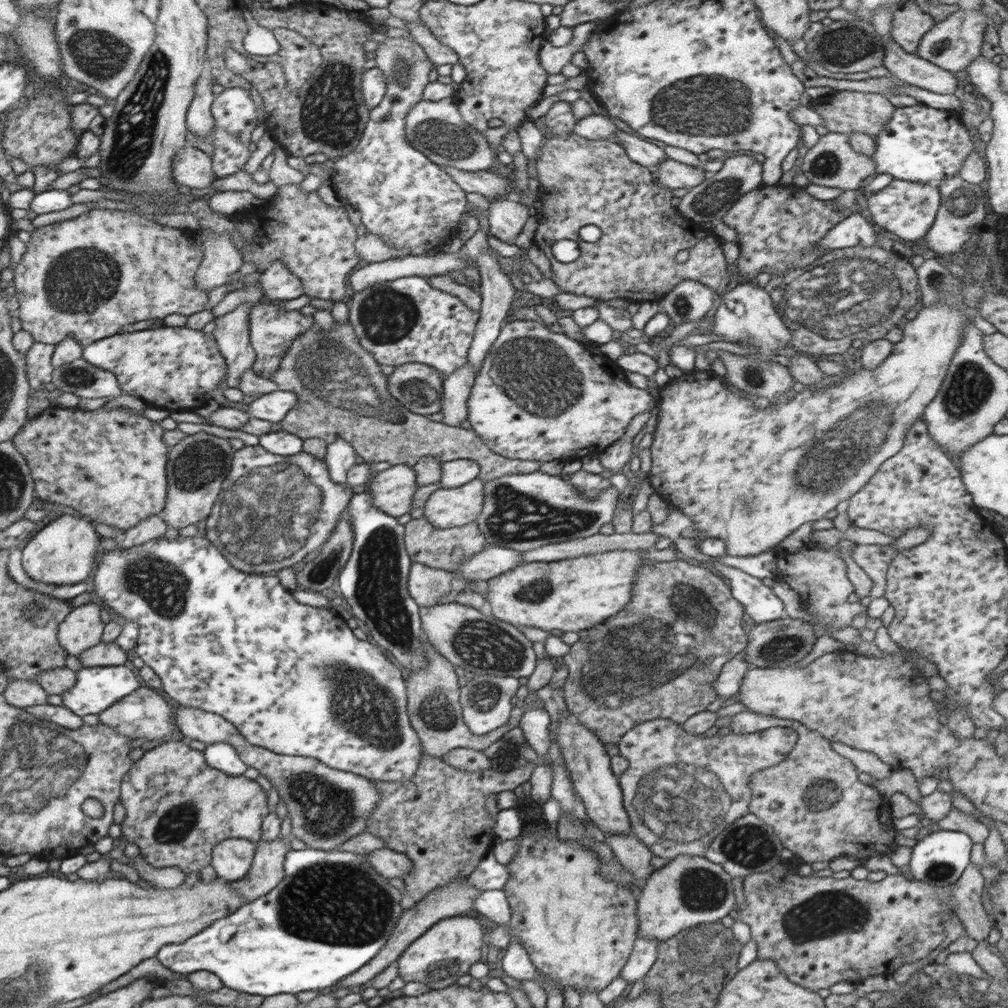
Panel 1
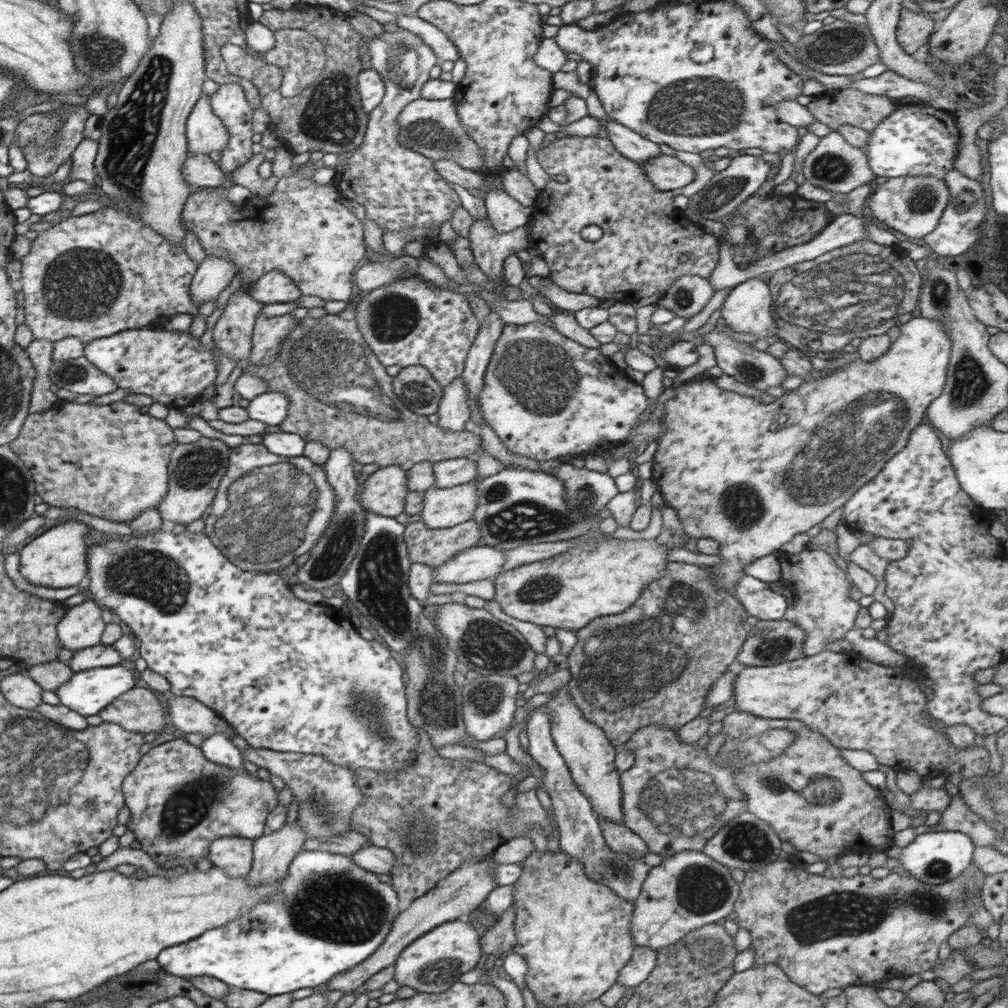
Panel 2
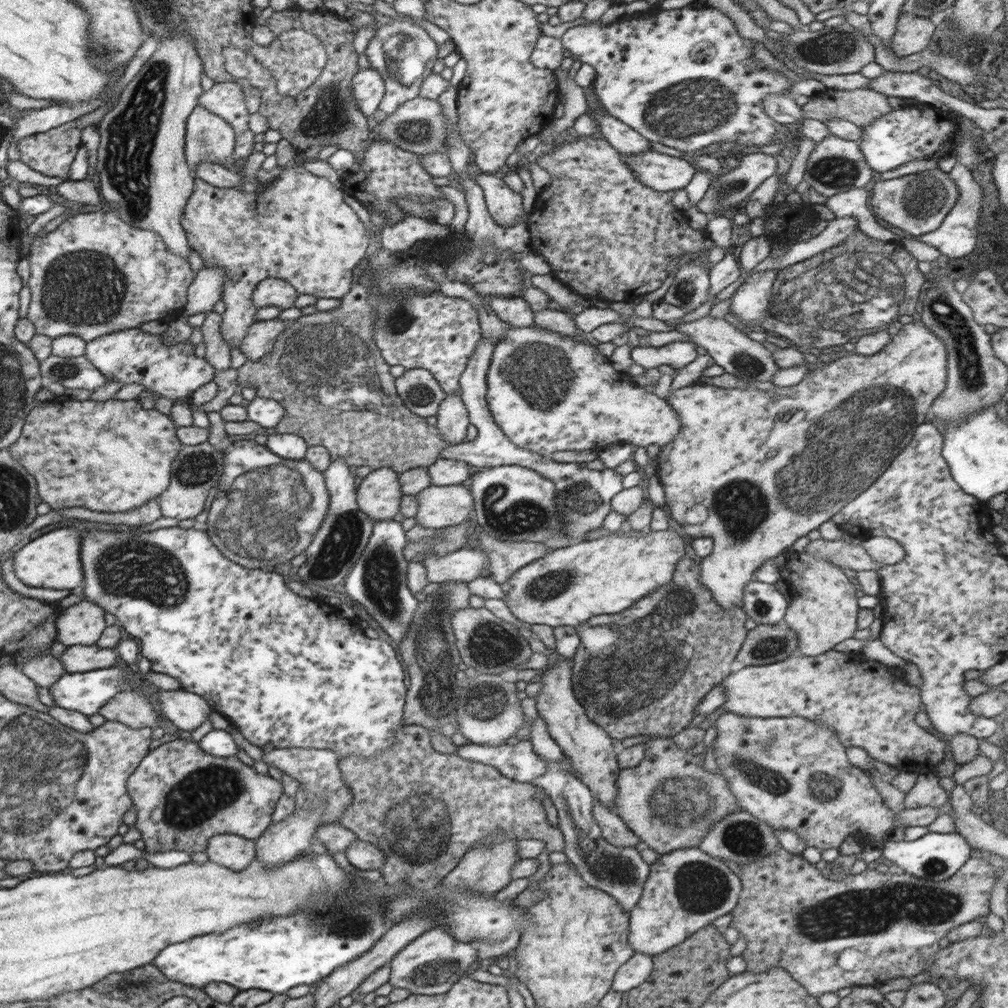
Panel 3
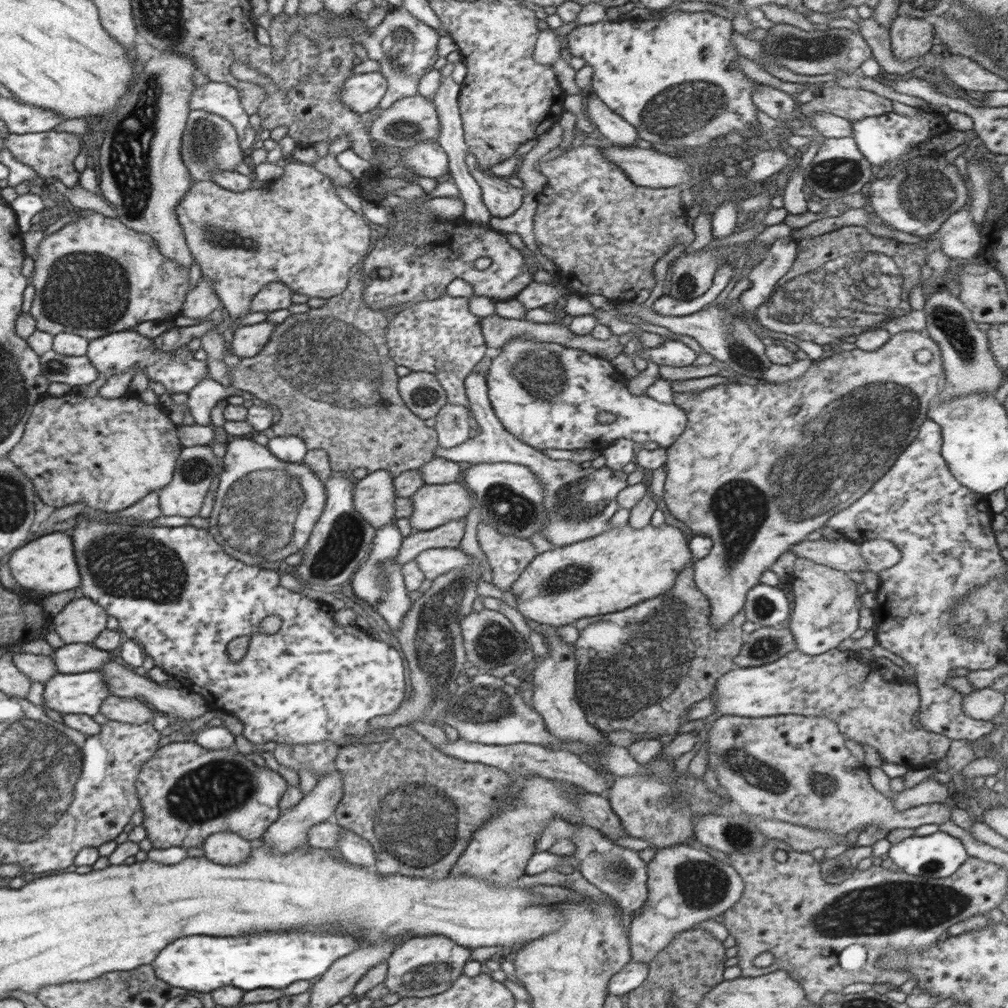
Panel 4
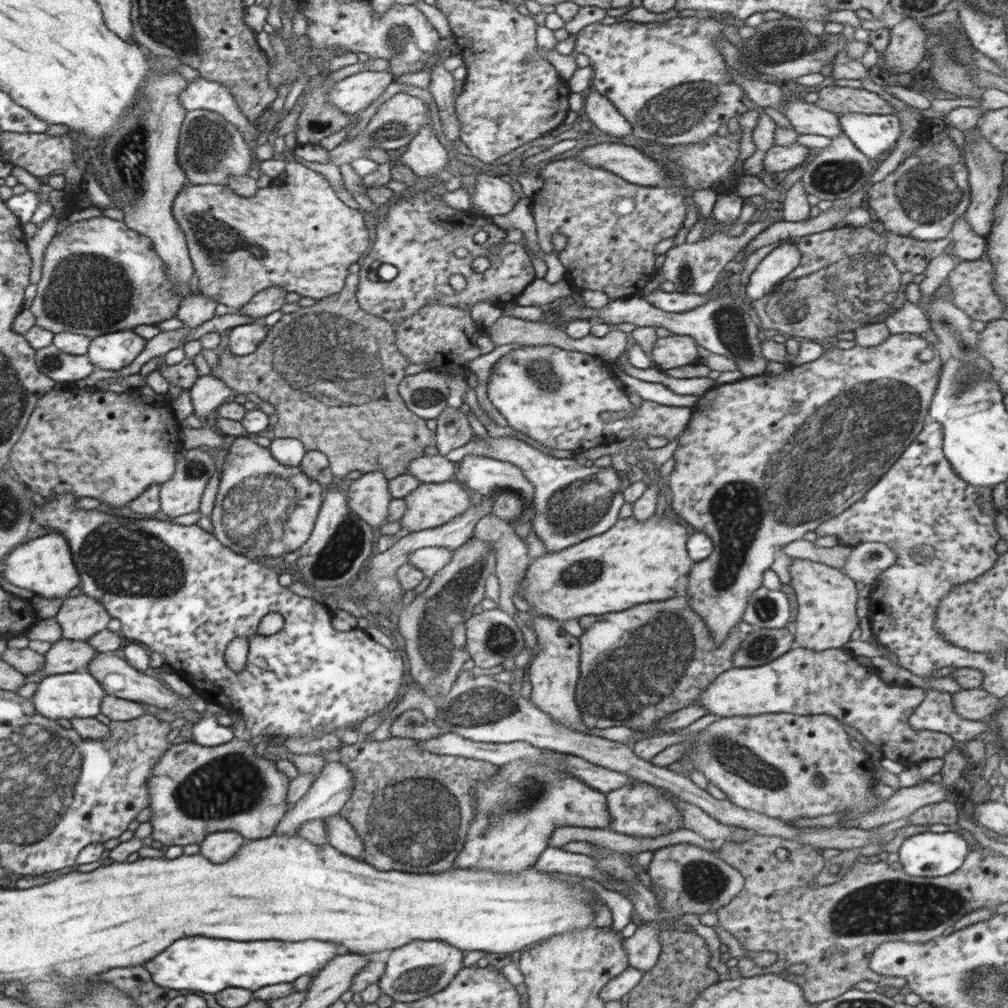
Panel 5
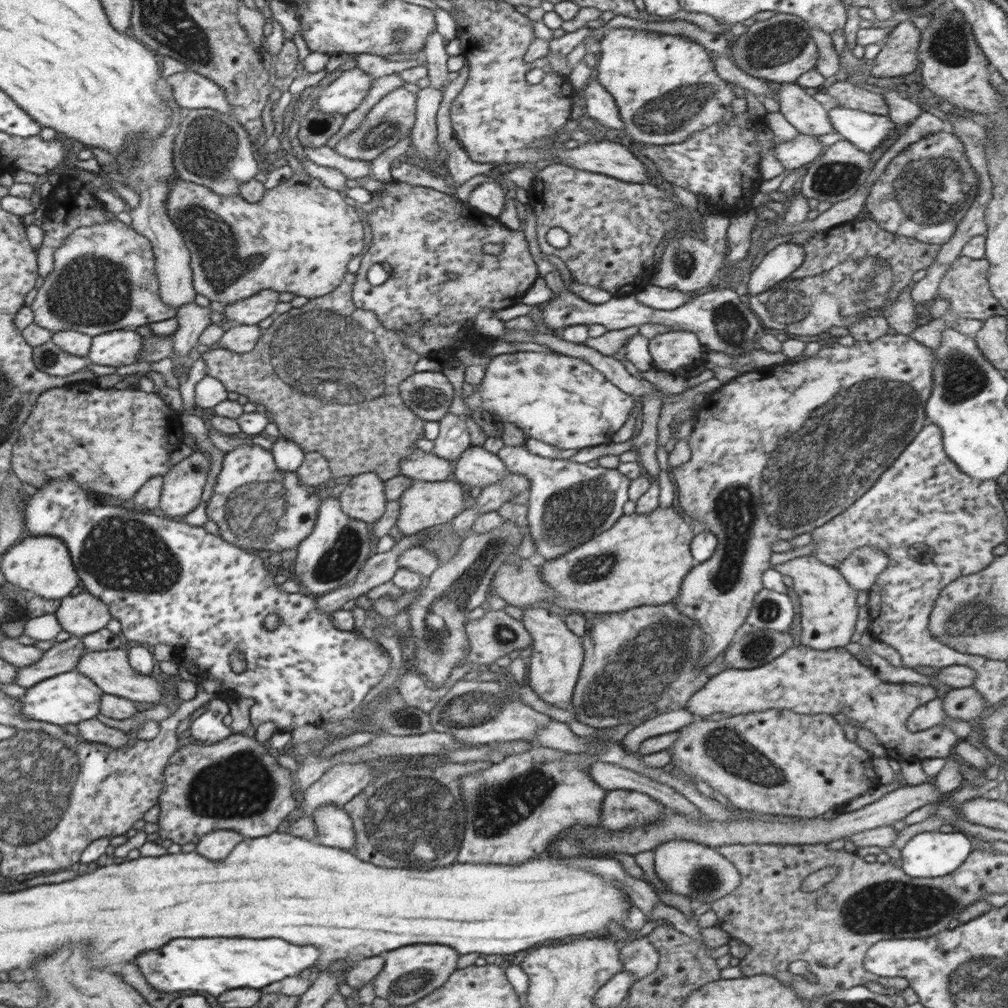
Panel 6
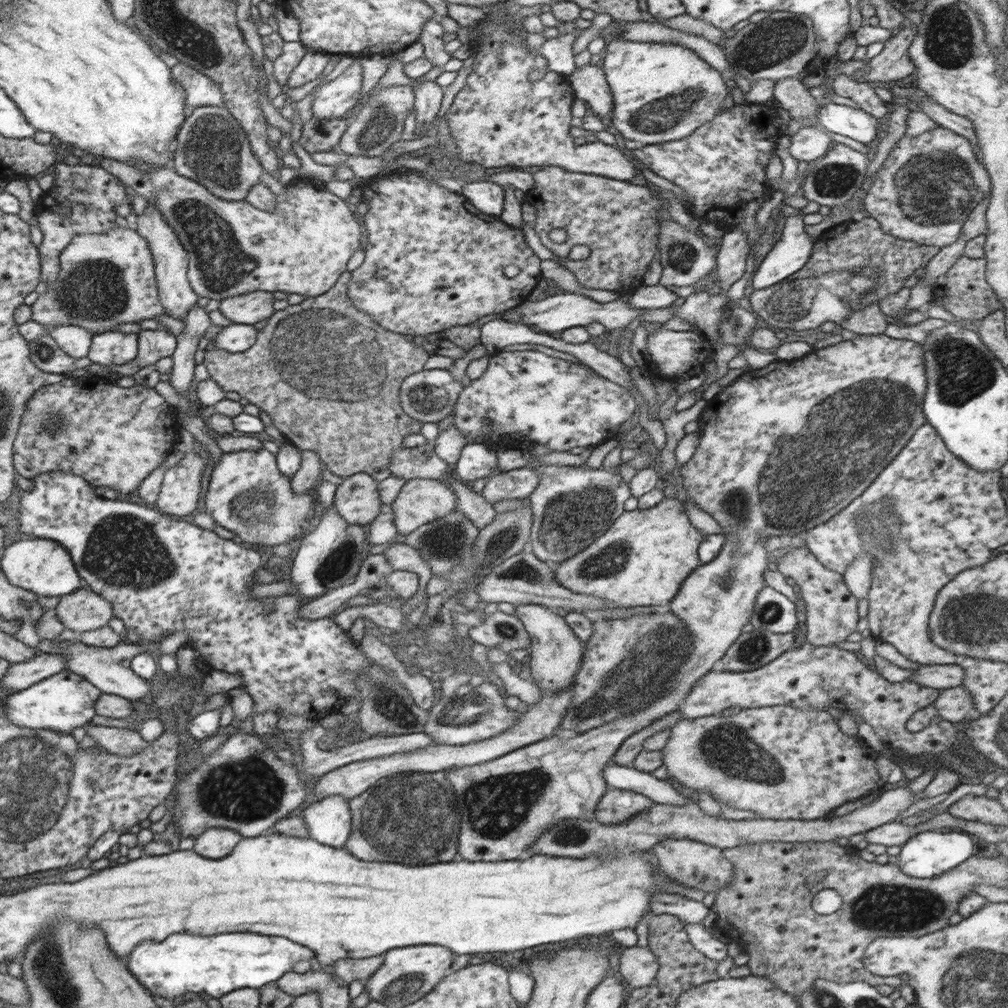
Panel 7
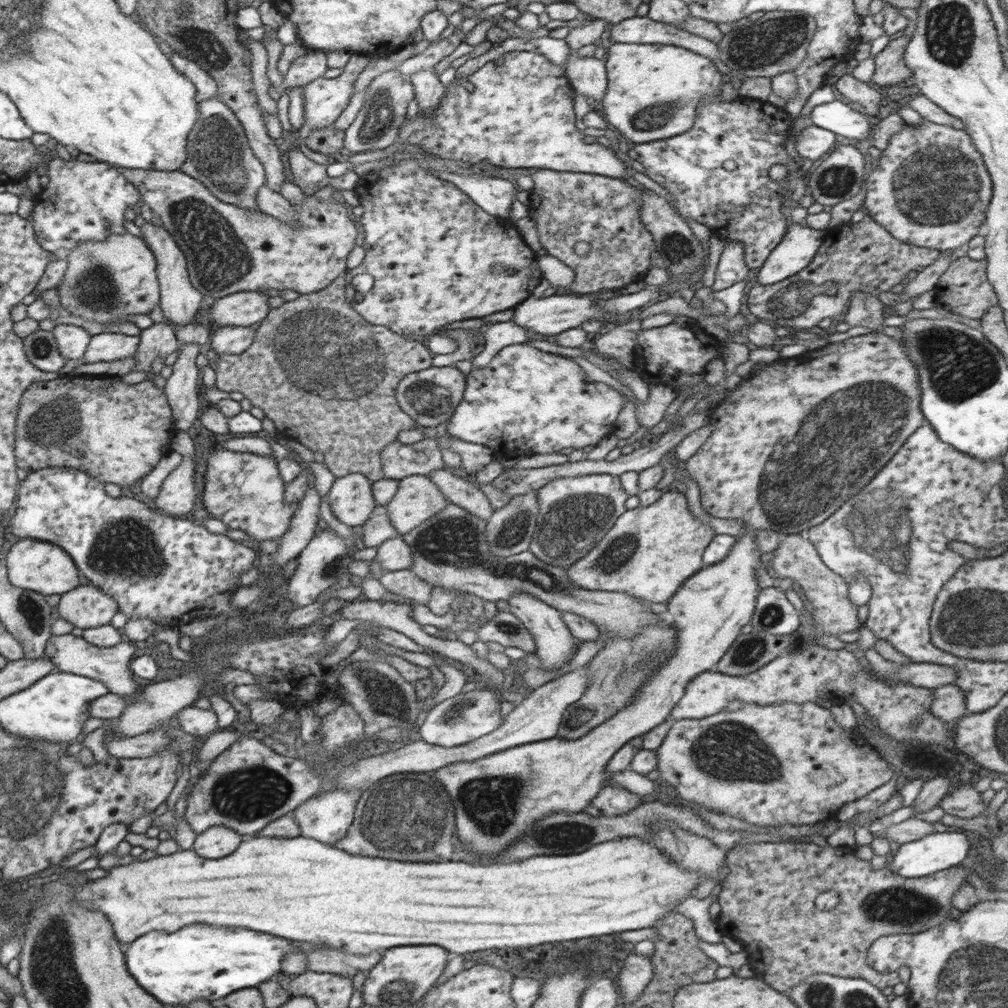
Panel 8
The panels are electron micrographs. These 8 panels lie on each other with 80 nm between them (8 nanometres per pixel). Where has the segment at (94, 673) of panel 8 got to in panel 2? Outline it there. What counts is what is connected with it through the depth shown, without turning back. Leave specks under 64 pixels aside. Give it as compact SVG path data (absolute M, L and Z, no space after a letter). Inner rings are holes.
M171 695L170 699L168 699L168 704L172 724L185 734L202 734L204 738L210 738L213 734L224 734L228 738L235 735L236 730L221 715L191 696Z

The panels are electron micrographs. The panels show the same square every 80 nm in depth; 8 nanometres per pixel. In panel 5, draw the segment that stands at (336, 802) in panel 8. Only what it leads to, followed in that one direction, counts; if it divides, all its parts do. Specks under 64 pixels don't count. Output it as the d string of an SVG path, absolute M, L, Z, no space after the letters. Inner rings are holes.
M339 814L325 818L324 822L329 838L328 844L342 854L362 861L365 856L365 844L353 826Z

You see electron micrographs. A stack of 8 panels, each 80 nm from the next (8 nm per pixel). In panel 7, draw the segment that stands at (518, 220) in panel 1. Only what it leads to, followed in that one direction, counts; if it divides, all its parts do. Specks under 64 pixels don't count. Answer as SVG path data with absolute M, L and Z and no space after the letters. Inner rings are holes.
M480 180L461 181L462 194L484 214L500 216L504 210L505 188L501 185Z

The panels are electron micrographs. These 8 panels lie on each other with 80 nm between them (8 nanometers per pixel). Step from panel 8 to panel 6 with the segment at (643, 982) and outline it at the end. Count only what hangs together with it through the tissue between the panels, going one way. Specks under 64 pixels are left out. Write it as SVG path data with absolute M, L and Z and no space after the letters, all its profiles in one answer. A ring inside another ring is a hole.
M640 937L628 942L620 949L623 970L635 974L635 980L652 974L660 961L657 948L648 942L647 937Z

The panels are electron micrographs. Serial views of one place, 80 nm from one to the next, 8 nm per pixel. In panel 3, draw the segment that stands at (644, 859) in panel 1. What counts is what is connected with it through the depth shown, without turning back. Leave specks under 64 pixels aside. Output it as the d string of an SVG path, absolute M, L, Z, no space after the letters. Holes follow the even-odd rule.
M598 800L593 804L593 819L601 828L601 835L614 846L636 848L640 840L626 826L626 823L613 811Z

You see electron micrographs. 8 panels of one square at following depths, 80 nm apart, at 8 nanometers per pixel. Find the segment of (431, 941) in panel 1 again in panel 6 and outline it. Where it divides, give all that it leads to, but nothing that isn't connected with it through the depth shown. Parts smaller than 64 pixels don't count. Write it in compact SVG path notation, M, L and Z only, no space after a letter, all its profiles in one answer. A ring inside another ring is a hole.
M414 944L412 946L402 946L396 950L388 951L384 968L373 980L376 996L388 1000L392 1006L409 1006L440 988L450 975L457 969L460 954L450 946L440 946L440 944Z

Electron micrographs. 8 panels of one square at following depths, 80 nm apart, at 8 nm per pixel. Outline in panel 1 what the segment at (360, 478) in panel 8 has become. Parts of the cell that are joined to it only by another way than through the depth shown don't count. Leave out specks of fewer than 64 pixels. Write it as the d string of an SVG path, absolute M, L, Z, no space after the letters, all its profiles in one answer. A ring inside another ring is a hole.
M392 465L388 470L374 473L367 492L372 493L375 507L398 519L410 513L418 487L417 472L412 467Z

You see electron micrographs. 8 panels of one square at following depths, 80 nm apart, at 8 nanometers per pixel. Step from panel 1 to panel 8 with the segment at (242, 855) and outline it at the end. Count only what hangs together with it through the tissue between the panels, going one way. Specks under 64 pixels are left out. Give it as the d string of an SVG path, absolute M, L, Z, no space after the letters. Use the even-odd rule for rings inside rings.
M214 826L196 837L192 849L202 858L224 858L236 851L244 837L225 826Z

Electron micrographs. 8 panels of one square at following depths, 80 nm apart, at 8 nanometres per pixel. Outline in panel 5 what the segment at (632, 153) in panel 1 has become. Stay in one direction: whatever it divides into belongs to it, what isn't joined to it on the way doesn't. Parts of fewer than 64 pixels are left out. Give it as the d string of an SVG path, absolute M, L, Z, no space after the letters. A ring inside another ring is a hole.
M590 88L584 93L584 114L600 129L610 136L630 136L633 126L616 110L616 107L597 90Z

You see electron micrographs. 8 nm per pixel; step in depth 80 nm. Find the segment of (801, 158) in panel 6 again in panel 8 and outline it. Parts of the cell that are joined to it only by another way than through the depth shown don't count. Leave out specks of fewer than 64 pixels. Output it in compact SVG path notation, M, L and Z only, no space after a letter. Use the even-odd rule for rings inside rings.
M810 124L807 128L801 130L797 136L796 152L801 157L815 161L822 154L830 152L834 146L837 146L837 139L840 139L840 136L834 134L834 132Z

